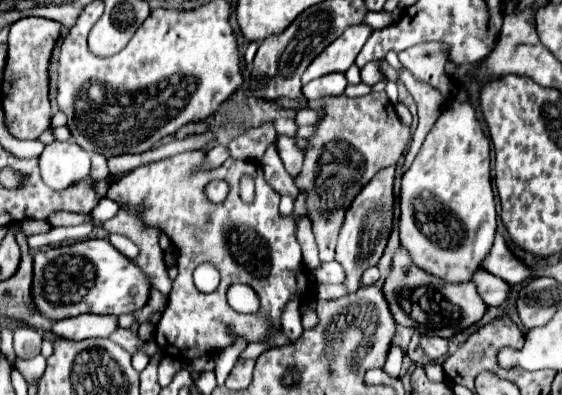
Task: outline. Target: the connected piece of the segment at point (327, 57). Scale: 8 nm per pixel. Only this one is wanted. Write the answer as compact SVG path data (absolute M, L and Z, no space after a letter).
M364 24L346 28L340 38L336 38L328 48L324 48L312 60L312 64L306 68L306 72L302 76L302 84L308 84L310 80L332 74L332 72L346 72L354 64L360 48L364 46L364 42L368 40L370 34L372 34L372 30Z

